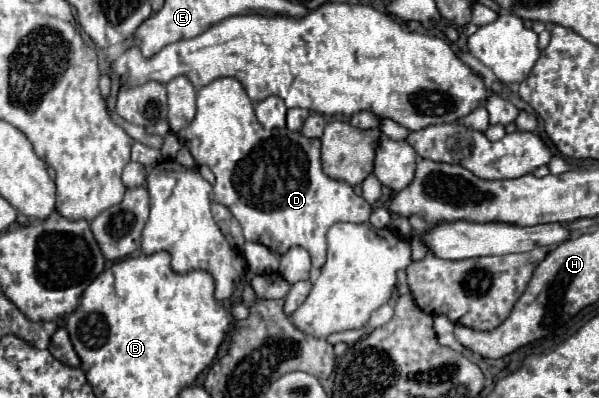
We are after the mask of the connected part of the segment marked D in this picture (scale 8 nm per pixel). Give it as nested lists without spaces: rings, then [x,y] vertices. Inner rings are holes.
[[[218,78],[198,90],[198,112],[192,124],[178,132],[178,138],[192,152],[196,166],[206,164],[214,172],[216,182],[212,190],[212,200],[228,204],[232,214],[240,220],[246,240],[272,248],[276,256],[284,256],[290,248],[300,246],[310,252],[312,266],[320,270],[326,260],[326,232],[332,224],[369,224],[362,222],[368,222],[372,206],[362,196],[358,196],[348,182],[324,174],[320,160],[320,140],[306,138],[304,134],[290,132],[288,128],[266,130],[256,120],[252,100],[248,98],[248,94],[236,78]]]

